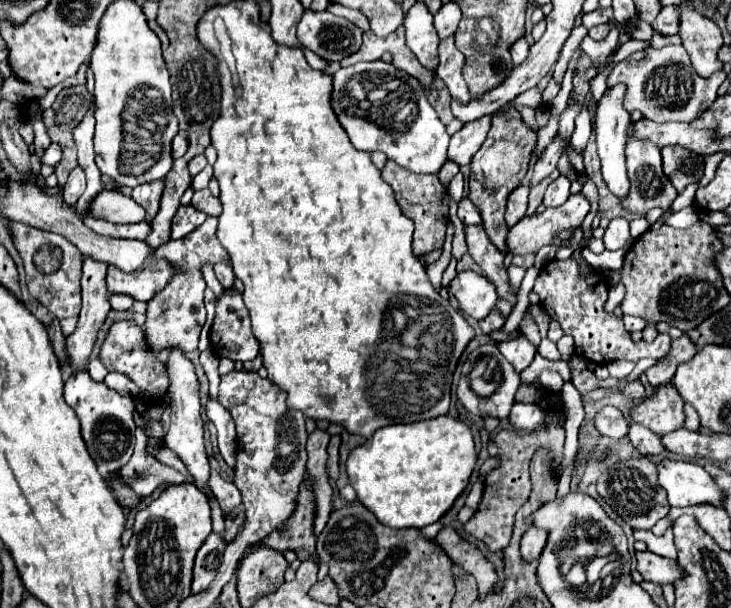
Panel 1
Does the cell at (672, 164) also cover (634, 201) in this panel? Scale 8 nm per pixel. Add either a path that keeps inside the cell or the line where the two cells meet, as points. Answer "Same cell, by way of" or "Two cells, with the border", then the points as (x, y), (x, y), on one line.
Two cells, with the border (660, 149), (662, 156), (662, 169), (664, 170), (666, 177), (669, 177), (669, 180), (673, 183), (673, 186), (677, 189), (677, 192), (680, 193)

